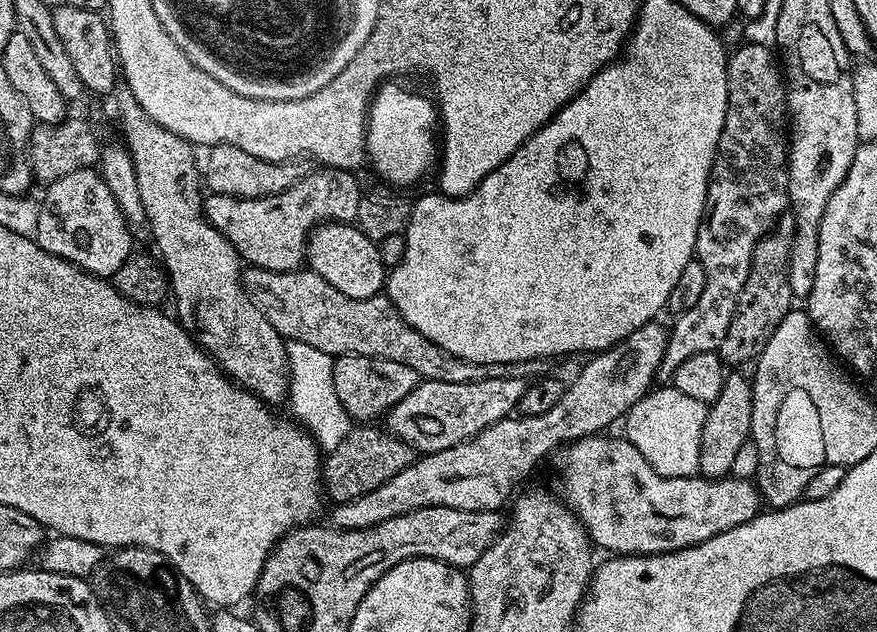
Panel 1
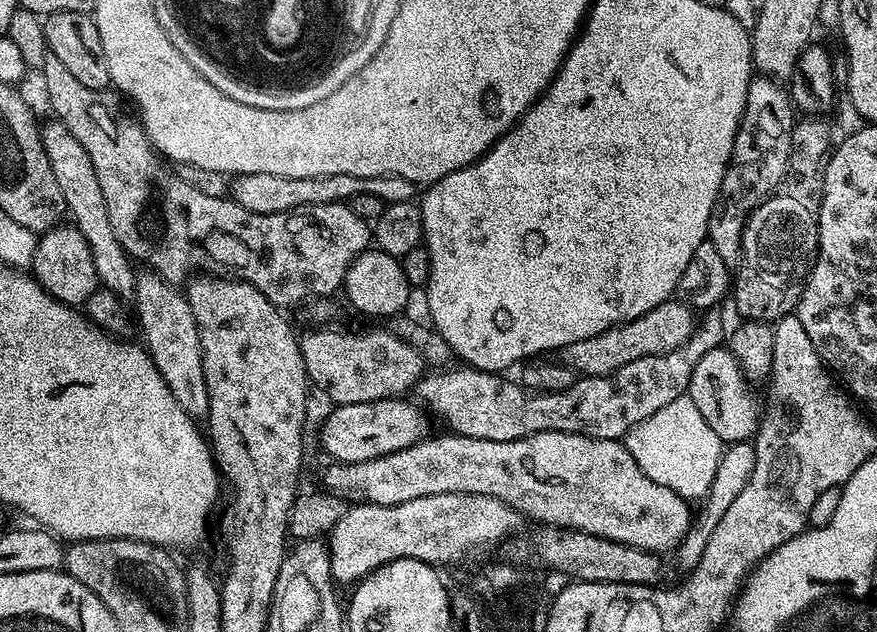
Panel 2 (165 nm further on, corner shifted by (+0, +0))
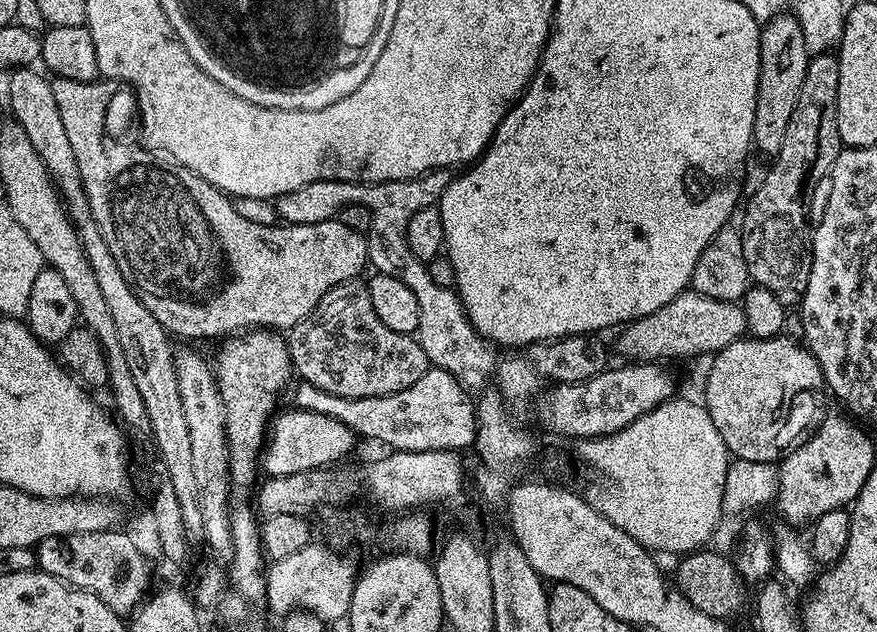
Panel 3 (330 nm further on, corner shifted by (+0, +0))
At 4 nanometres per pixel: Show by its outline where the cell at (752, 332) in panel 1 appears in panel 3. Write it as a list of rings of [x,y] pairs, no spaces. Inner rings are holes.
[[[824,51],[819,54],[813,55],[811,59],[809,59],[808,65],[806,66],[806,78],[802,78],[802,90],[798,94],[798,106],[794,106],[794,114],[790,114],[790,126],[786,126],[786,134],[782,138],[782,150],[774,157],[774,163],[776,164],[772,168],[772,176],[768,176],[764,180],[764,185],[761,186],[760,189],[757,190],[756,193],[752,196],[752,201],[748,204],[748,209],[744,212],[744,221],[740,222],[738,224],[739,230],[740,230],[740,237],[742,238],[742,254],[746,258],[746,270],[748,271],[748,278],[749,281],[755,287],[758,288],[764,288],[767,290],[770,294],[774,294],[774,298],[778,298],[778,302],[782,302],[785,306],[796,306],[799,305],[801,298],[804,296],[804,291],[806,290],[806,286],[810,282],[810,270],[812,269],[812,234],[813,229],[810,227],[810,220],[808,224],[808,191],[812,188],[812,176],[816,180],[820,180],[829,175],[832,171],[832,164],[835,162],[835,160],[838,158],[838,154],[842,151],[842,145],[840,143],[840,135],[838,134],[838,114],[836,113],[836,107],[838,106],[838,70],[840,69],[840,57],[839,55],[833,54],[831,51]]]

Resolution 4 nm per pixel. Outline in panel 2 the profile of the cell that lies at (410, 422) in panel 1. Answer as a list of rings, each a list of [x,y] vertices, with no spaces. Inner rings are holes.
[[[408,398],[379,400],[378,402],[354,402],[333,407],[323,424],[319,425],[320,444],[333,461],[342,464],[361,464],[398,450],[406,450],[420,443],[429,435],[430,416],[419,403]]]

